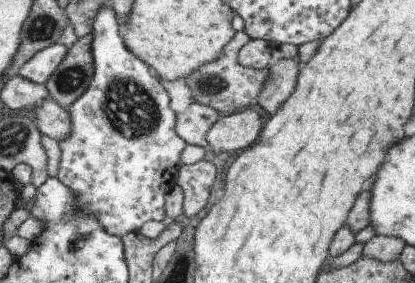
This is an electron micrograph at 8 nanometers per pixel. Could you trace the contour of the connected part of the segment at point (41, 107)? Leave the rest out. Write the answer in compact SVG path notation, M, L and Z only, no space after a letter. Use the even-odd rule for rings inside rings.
M50 97L40 101L33 109L34 121L41 135L47 135L56 141L69 133L70 119L68 113Z

